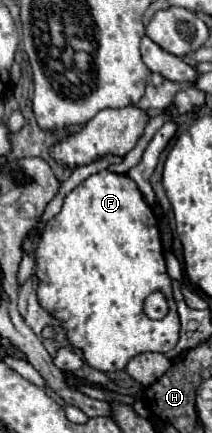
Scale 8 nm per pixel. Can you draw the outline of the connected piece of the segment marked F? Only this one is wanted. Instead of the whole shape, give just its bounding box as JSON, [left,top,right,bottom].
[35,171,179,371]

